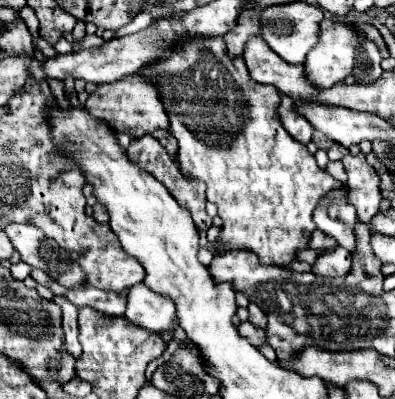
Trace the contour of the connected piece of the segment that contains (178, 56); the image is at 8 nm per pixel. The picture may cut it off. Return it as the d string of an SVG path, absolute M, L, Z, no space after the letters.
M186 38L172 48L170 58L156 60L140 68L138 76L152 80L160 92L160 100L168 112L168 132L178 140L178 164L188 176L206 182L208 202L218 206L222 218L220 244L230 248L248 246L258 254L262 264L284 266L294 260L296 250L306 248L308 236L316 230L312 210L318 200L342 182L322 170L306 146L296 142L280 124L278 106L280 92L268 84L256 84L248 76L242 56L230 58L224 48L224 38Z

